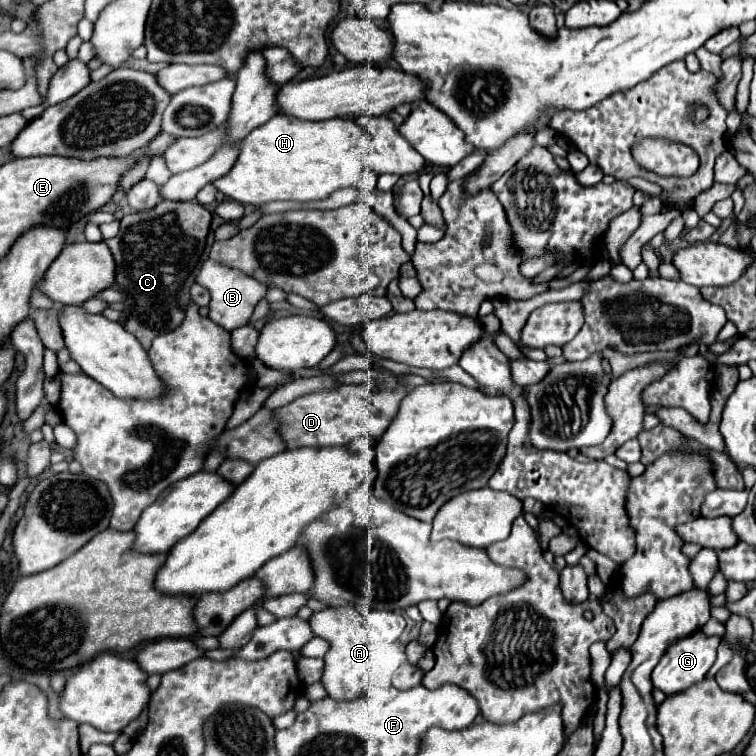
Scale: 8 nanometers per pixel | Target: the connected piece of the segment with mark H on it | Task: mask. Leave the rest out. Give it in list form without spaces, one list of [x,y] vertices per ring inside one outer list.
[[[274,115],[256,127],[242,143],[236,165],[228,175],[216,179],[218,191],[242,205],[264,205],[278,199],[316,201],[330,193],[352,187],[362,169],[362,157],[370,149],[370,135],[356,119],[338,117],[328,121],[300,121],[288,115]]]

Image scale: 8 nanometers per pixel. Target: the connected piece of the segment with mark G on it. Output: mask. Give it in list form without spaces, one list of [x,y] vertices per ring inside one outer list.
[[[696,631],[690,637],[684,637],[684,639],[678,639],[676,643],[672,643],[666,649],[666,653],[662,655],[660,663],[652,671],[652,683],[654,683],[654,687],[662,689],[666,695],[674,695],[678,691],[688,689],[690,685],[702,681],[706,677],[708,669],[716,661],[716,651],[718,651],[720,639],[722,637],[716,637],[716,635],[710,637],[710,635],[704,635],[702,631]]]

